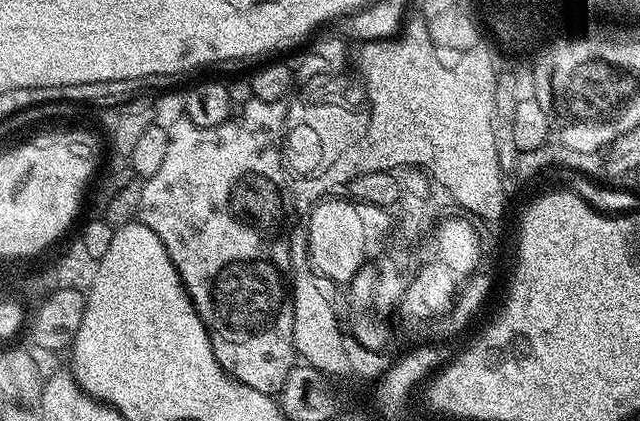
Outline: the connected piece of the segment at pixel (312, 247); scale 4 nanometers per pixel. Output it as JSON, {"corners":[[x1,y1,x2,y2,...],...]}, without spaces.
{"corners":[[335,197,324,198,310,208,312,211,309,217,307,241,309,255,314,265,312,268,321,277,323,275,336,284,345,277,355,275,357,265,365,258,369,236,365,231,365,221,360,208,346,198,331,198]]}

